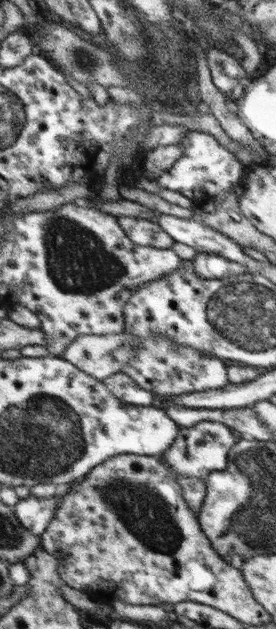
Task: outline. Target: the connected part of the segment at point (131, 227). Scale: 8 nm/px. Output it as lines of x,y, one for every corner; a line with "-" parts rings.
119,216
119,225
133,243
140,246
169,249
174,243
171,235
163,231
155,221
143,217

